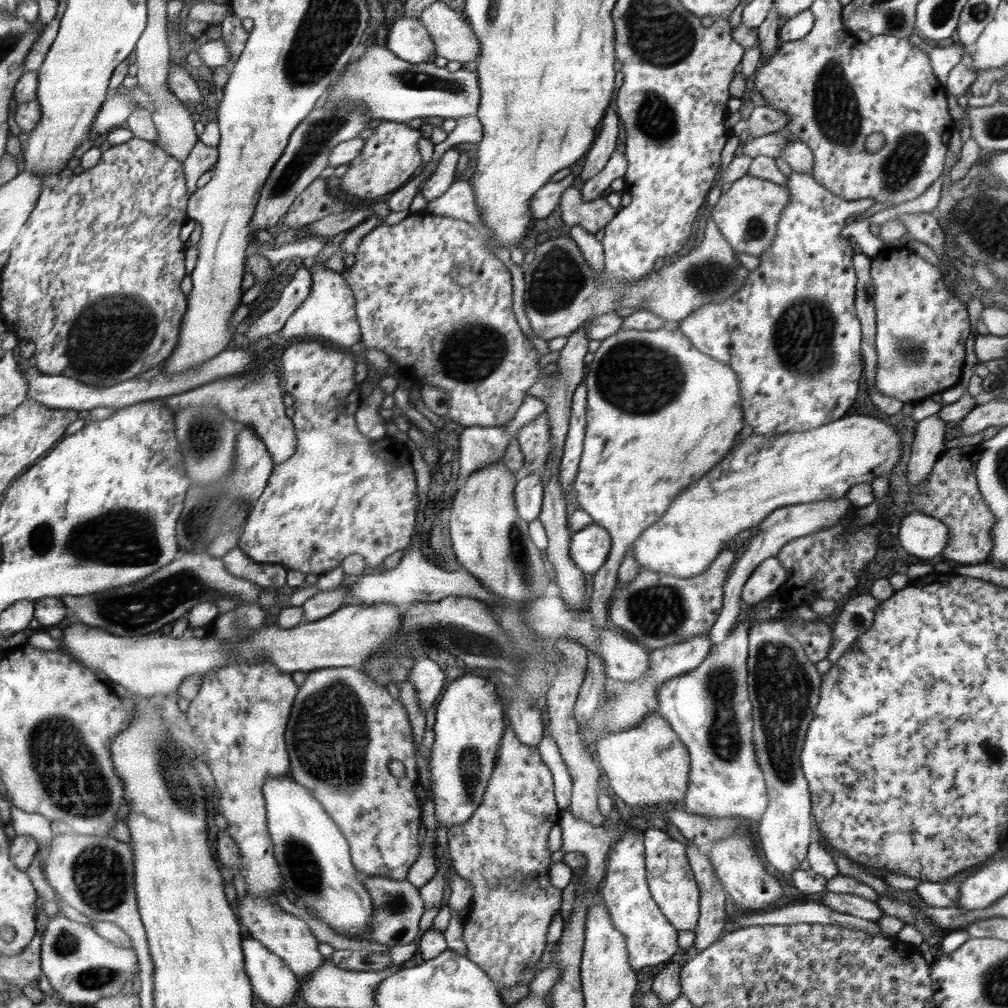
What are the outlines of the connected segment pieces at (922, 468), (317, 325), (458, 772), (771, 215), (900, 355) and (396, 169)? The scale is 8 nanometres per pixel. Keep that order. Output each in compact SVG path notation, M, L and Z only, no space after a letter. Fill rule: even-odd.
M937 415L928 416L928 418L924 418L924 420L918 422L916 436L914 436L908 461L908 485L910 494L912 494L912 486L920 486L926 480L928 474L932 472L932 468L934 468L938 457L946 450L946 440L944 437L946 423L940 420Z
M318 259L316 264L310 266L310 278L312 278L310 293L286 319L286 323L280 330L280 336L286 340L322 336L338 346L350 348L353 344L362 341L362 332L356 316L355 298L342 273L326 269L322 262L322 259Z
M464 674L448 684L436 706L430 780L434 816L441 831L468 822L482 802L504 733L505 716L500 702L494 684L487 678Z
M744 175L734 181L725 194L721 193L709 218L718 226L720 234L726 238L726 242L734 252L759 257L772 245L772 239L778 234L780 213L788 203L788 199L790 199L790 192L785 186Z
M884 246L872 259L871 276L877 322L874 344L877 352L875 382L878 391L905 404L930 398L934 393L942 393L959 383L966 354L964 344L971 333L969 314L967 305L958 302L947 290L938 265L928 263L907 246Z
M382 121L374 127L374 133L364 139L364 147L358 157L348 162L348 170L340 177L342 194L350 200L356 200L354 204L361 205L362 200L393 193L423 165L418 149L418 140L422 137L420 129L412 128L408 123Z

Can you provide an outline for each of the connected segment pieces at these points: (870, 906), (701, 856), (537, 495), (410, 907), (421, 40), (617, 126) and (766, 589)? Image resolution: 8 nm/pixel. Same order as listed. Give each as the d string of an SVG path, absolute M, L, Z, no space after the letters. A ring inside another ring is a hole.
M828 892L826 896L824 896L822 904L837 912L842 912L842 914L848 914L871 921L880 920L880 918L885 915L876 903L853 894Z
M689 842L685 852L700 890L699 919L693 930L695 941L692 946L699 953L710 944L714 944L720 935L725 933L726 894L715 878L706 852L698 851L693 842Z
M534 472L518 479L514 487L514 505L518 516L526 522L536 520L543 502L543 484L541 476Z
M362 876L362 879L364 887L370 893L374 906L372 926L370 926L370 932L364 936L364 939L372 939L386 944L388 948L416 942L422 933L422 930L419 928L419 922L422 914L425 912L422 900L419 898L419 888L407 881L368 876Z
M404 15L392 18L386 47L398 58L412 64L426 63L432 54L436 54L428 30L417 19Z
M606 108L602 118L602 129L597 133L593 145L586 154L586 162L580 172L583 181L590 180L606 166L616 148L622 130L621 121L613 108Z
M777 557L763 560L748 577L741 599L751 606L768 599L788 580L788 573Z

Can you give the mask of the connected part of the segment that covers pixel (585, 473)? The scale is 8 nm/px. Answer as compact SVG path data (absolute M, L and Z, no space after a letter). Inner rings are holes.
M662 328L654 331L643 331L634 329L620 329L618 332L608 336L608 338L601 340L600 347L594 353L594 361L588 365L588 372L586 372L586 379L583 382L587 387L587 402L586 402L586 421L585 421L585 436L583 442L582 455L580 455L580 462L578 465L578 472L574 481L574 491L576 492L575 507L587 512L592 518L592 521L602 526L608 531L612 540L612 547L610 553L606 557L606 561L602 567L594 573L594 582L592 582L592 597L589 601L588 616L592 622L594 631L602 631L604 626L610 625L609 618L609 602L612 598L612 592L618 583L618 569L620 563L626 558L626 552L633 546L642 531L646 530L654 522L658 521L670 500L690 482L698 480L698 476L704 476L718 460L722 460L722 456L734 446L736 436L743 428L742 403L740 403L740 396L738 391L738 382L734 372L726 365L713 360L710 356L700 352L697 348L692 346L692 342L680 332L678 329Z

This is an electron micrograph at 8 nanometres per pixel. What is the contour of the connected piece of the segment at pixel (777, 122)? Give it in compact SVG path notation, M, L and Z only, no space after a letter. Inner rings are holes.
M755 106L748 118L741 119L736 122L730 130L734 131L735 135L740 135L741 132L748 132L752 138L760 138L765 134L784 130L786 122L790 120L788 113L782 110L765 106Z

